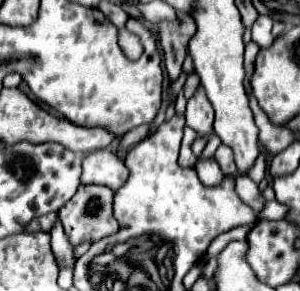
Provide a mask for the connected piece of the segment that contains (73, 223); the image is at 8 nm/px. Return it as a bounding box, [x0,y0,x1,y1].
[59,184,119,246]

